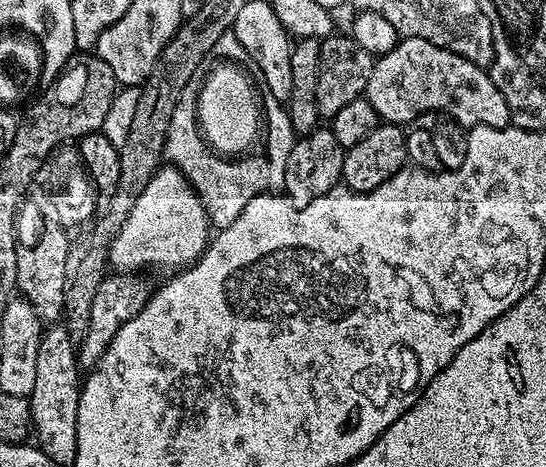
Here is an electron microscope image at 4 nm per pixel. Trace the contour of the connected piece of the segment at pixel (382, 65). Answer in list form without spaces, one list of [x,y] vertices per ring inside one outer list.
[[[420,37],[399,38],[396,49],[375,58],[364,98],[376,109],[382,123],[407,125],[429,111],[443,111],[443,116],[466,129],[480,125],[511,126],[508,101],[504,101],[504,93],[500,93],[487,68],[477,67]]]

